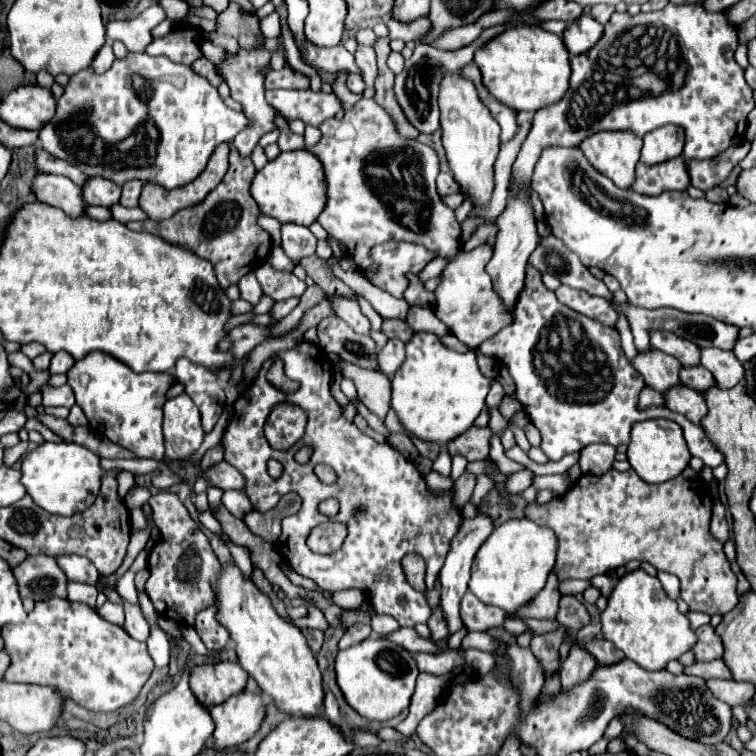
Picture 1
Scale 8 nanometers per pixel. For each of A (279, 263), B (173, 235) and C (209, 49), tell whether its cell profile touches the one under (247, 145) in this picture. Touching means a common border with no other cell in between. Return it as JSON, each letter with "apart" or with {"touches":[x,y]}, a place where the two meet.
{"A":"apart","B":{"touches":[237,151]},"C":{"touches":[222,60]}}

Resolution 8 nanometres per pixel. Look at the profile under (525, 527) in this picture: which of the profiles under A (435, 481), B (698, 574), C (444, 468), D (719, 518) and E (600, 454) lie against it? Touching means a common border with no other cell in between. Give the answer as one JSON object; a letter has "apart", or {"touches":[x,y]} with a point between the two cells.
{"A":"apart","B":{"touches":[552,531]},"C":"apart","D":"apart","E":"apart"}

